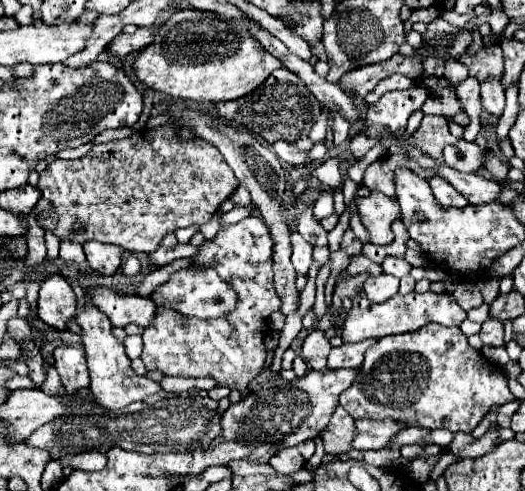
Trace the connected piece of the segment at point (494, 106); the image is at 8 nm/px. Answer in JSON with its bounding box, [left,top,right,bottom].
[481,80,505,118]

